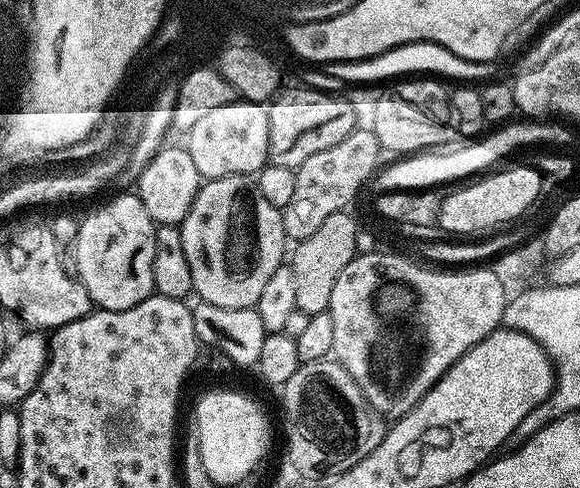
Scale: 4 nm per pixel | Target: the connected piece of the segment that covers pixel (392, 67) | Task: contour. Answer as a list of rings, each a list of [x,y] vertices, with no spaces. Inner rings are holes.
[[[411,42],[403,46],[394,47],[385,54],[377,55],[372,59],[356,60],[352,64],[327,63],[322,66],[321,71],[337,81],[349,81],[351,83],[373,83],[385,79],[397,79],[410,75],[432,75],[446,79],[451,77],[459,79],[455,81],[485,81],[492,78],[496,64],[494,62],[471,62],[464,58],[457,57],[451,50],[445,49],[433,42]],[[441,75],[441,76],[439,76]]]

